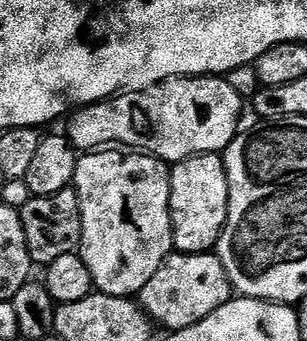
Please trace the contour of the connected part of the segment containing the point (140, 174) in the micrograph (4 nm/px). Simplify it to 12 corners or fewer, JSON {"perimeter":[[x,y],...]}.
{"perimeter":[[77,159],[78,255],[135,297],[173,251],[169,165]]}

